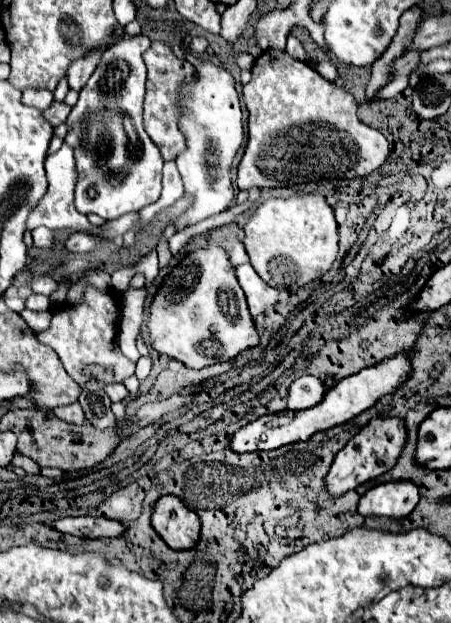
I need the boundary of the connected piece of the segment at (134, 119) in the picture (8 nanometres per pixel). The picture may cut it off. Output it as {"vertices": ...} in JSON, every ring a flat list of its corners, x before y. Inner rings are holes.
{"vertices":[[143,33,109,47,65,121,67,135,63,141,75,149,75,167,79,173,75,209,83,215,95,213,103,219,117,219,127,211,139,211,155,203,161,195,163,159,145,133,141,117,147,81,143,53,149,47,151,39],[123,121,129,121,129,133]]}

